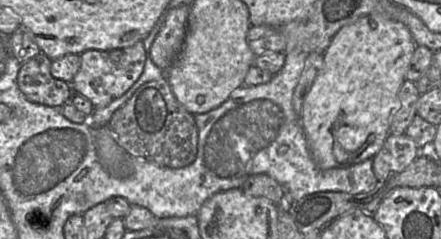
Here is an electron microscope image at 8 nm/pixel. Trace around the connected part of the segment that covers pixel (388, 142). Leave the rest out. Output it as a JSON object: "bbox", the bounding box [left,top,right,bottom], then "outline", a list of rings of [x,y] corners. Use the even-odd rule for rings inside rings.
{"bbox":[372,133,421,181],"outline":[[[389,133],[379,151],[372,157],[372,169],[378,181],[403,171],[421,153],[406,134]]]}

